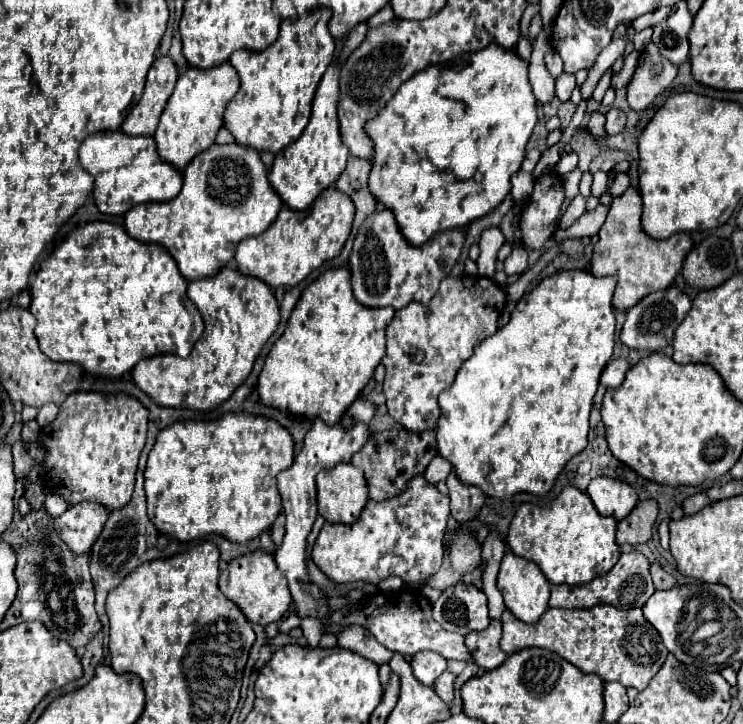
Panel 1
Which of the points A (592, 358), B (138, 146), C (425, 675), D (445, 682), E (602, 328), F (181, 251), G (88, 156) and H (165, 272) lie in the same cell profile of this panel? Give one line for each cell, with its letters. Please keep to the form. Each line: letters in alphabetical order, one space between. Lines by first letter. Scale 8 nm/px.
A E
B G
C
D
F
H

